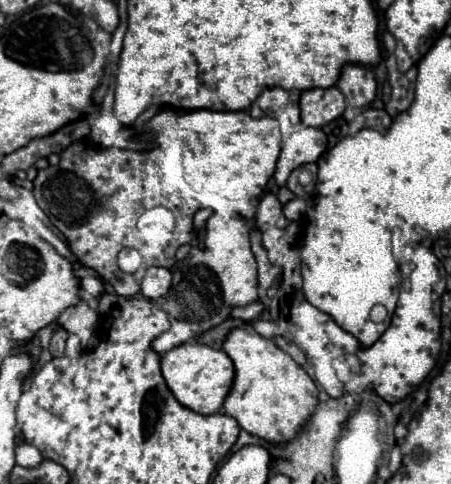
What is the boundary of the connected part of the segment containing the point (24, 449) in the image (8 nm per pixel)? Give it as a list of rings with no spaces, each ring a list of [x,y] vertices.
[[[18,440],[16,444],[16,464],[22,468],[36,468],[42,464],[42,454],[38,452],[38,448],[34,448],[32,444]]]

